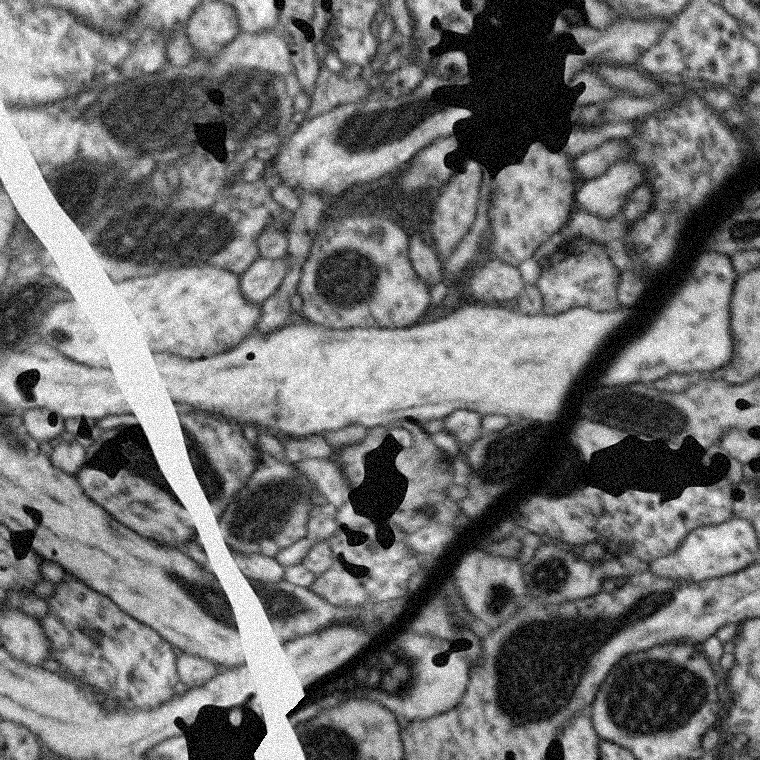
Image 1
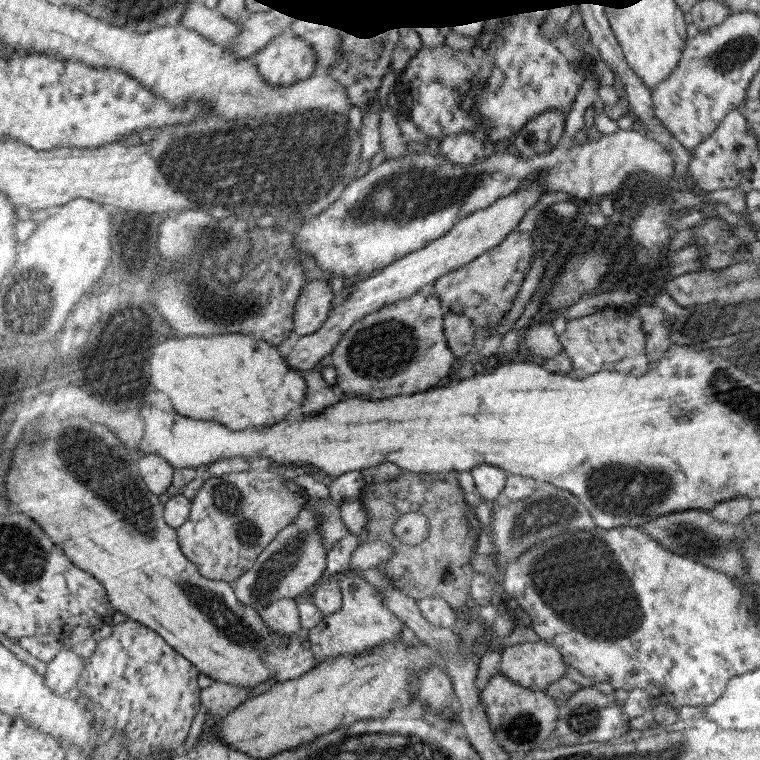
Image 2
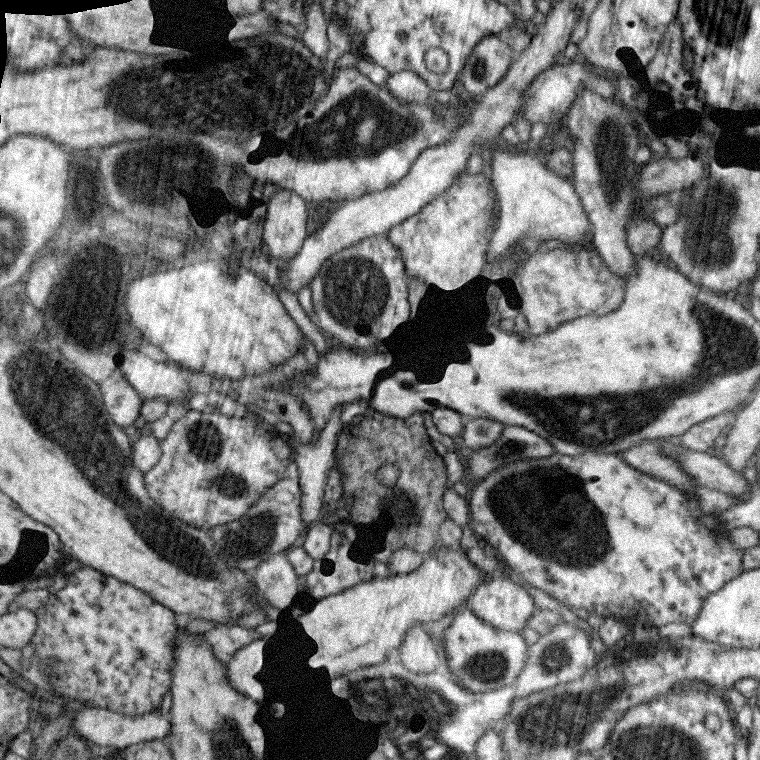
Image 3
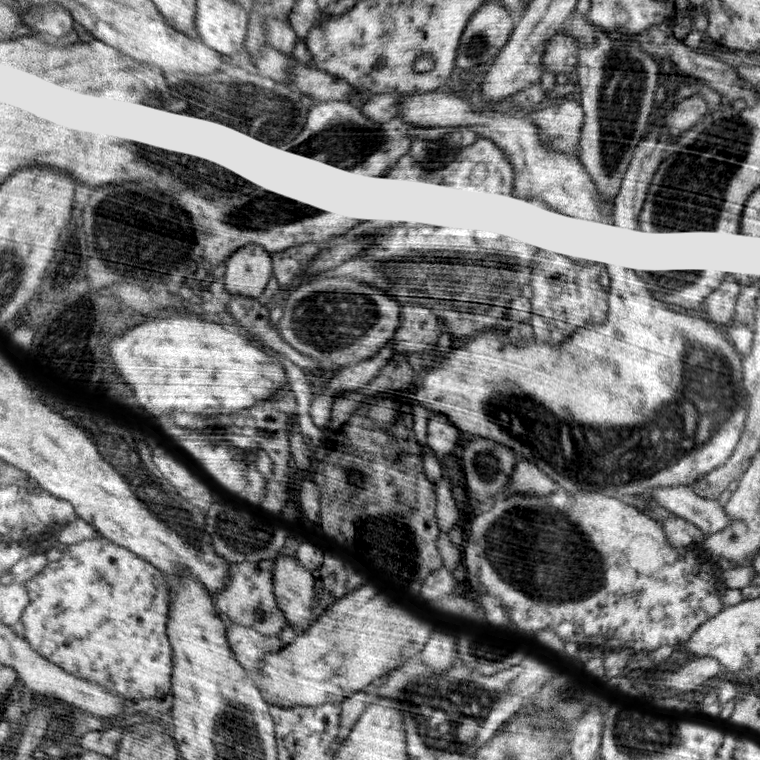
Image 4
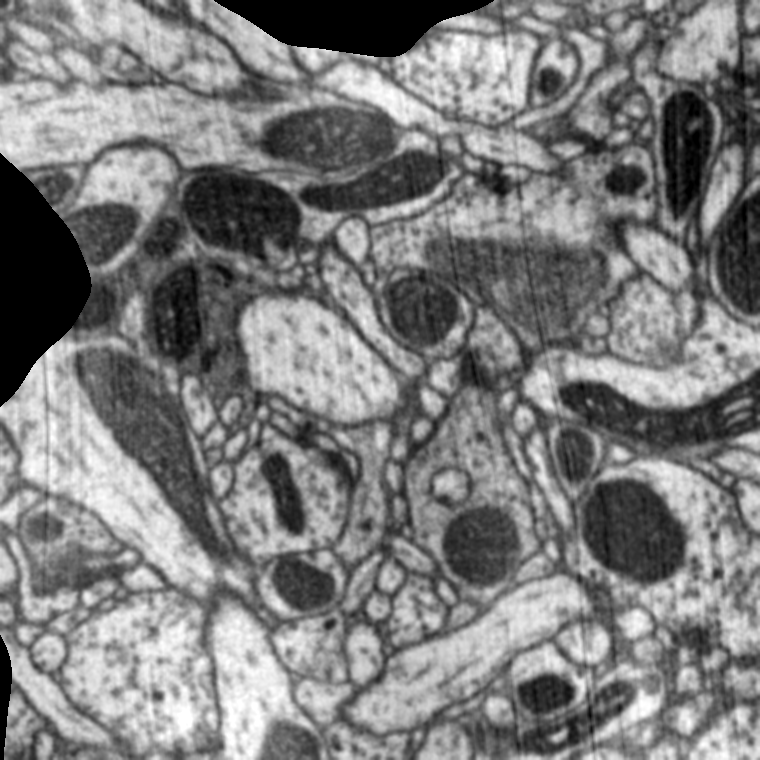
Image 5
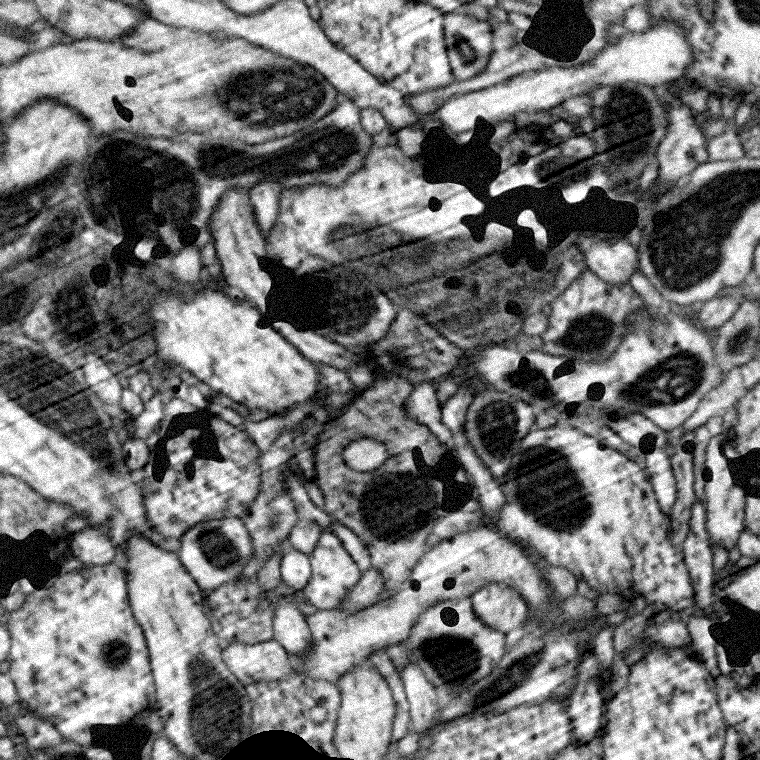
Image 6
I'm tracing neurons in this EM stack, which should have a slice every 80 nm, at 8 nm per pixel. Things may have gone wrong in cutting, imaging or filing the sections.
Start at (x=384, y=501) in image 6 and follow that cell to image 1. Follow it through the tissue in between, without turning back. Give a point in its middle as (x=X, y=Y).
(x=417, y=503)

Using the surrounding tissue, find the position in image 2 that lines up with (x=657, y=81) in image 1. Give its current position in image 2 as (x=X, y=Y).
(x=689, y=187)

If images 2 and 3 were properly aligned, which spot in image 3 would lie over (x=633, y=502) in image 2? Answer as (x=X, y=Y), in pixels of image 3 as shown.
(x=599, y=434)

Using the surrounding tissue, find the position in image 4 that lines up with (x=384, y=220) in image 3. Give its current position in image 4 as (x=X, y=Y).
(x=365, y=249)

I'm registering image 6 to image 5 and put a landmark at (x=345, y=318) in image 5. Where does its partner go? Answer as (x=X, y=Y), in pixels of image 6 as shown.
(x=247, y=300)

